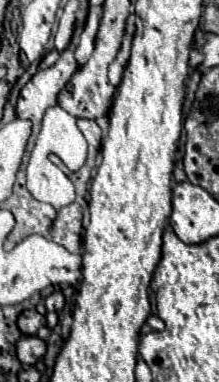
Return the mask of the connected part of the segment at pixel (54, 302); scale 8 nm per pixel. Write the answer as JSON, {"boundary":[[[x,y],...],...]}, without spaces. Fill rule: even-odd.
{"boundary":[[[54,290],[46,298],[46,308],[48,308],[48,312],[60,312],[64,308],[64,294],[60,290]]]}

